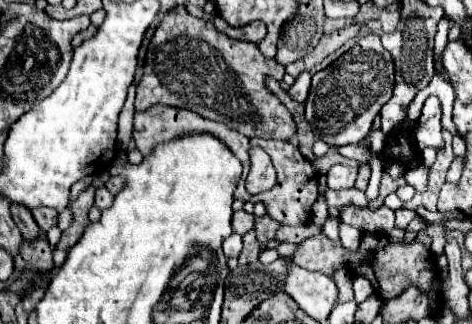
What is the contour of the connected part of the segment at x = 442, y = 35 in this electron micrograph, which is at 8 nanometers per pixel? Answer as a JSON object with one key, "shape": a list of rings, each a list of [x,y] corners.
{"shape":[[[444,16],[438,24],[437,33],[434,39],[434,60],[442,61],[442,52],[448,42],[449,18]]]}

